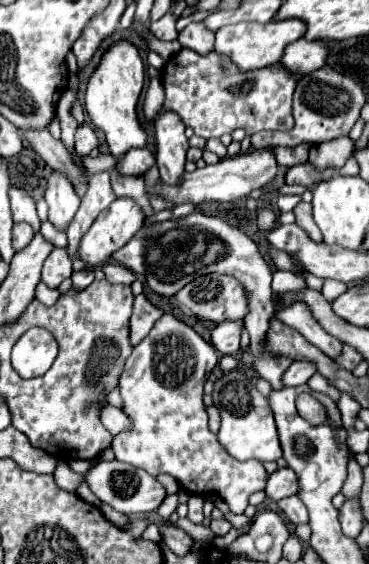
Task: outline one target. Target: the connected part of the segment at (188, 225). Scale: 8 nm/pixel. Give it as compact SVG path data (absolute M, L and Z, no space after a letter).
M192 213L182 219L170 219L164 223L156 223L152 227L144 227L138 235L132 237L120 251L112 255L114 261L128 267L132 273L142 275L148 287L158 293L172 297L194 277L208 273L228 273L234 275L246 295L248 295L248 315L244 317L244 325L250 333L252 351L262 351L262 339L268 331L268 321L274 317L272 307L272 271L260 253L258 245L242 231L226 225L218 217L208 217L204 213Z

